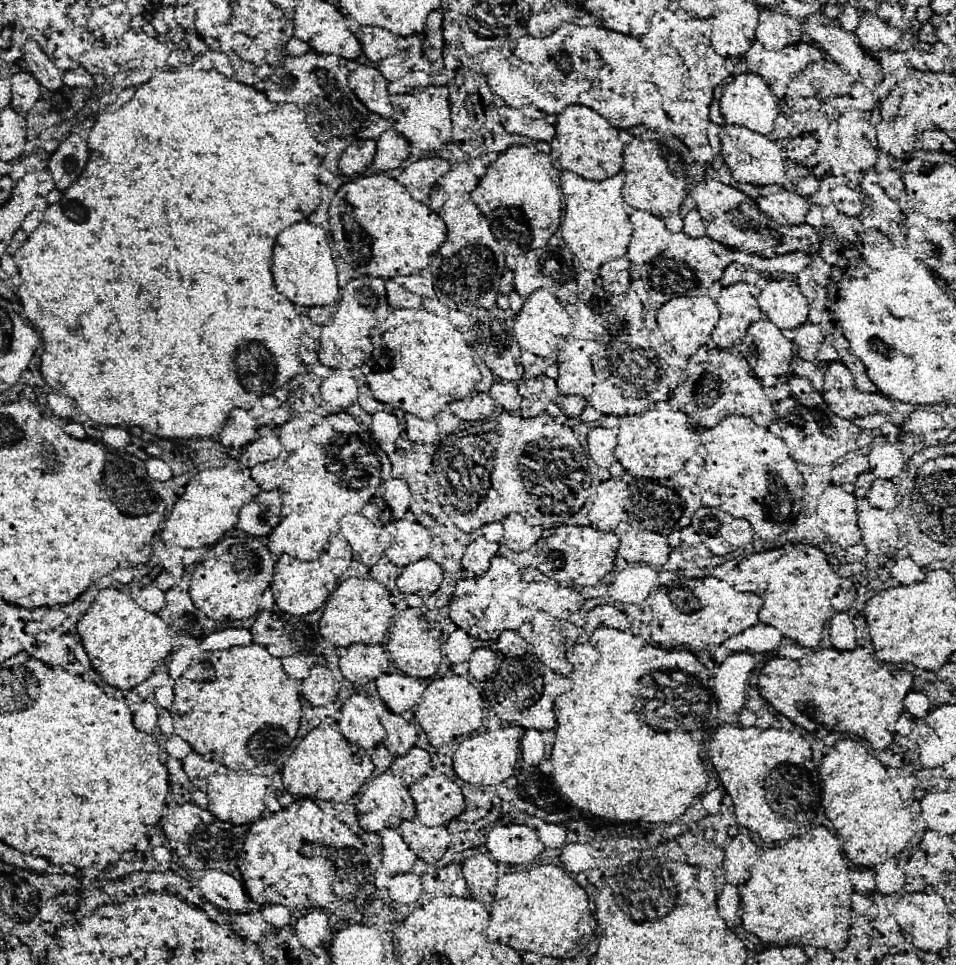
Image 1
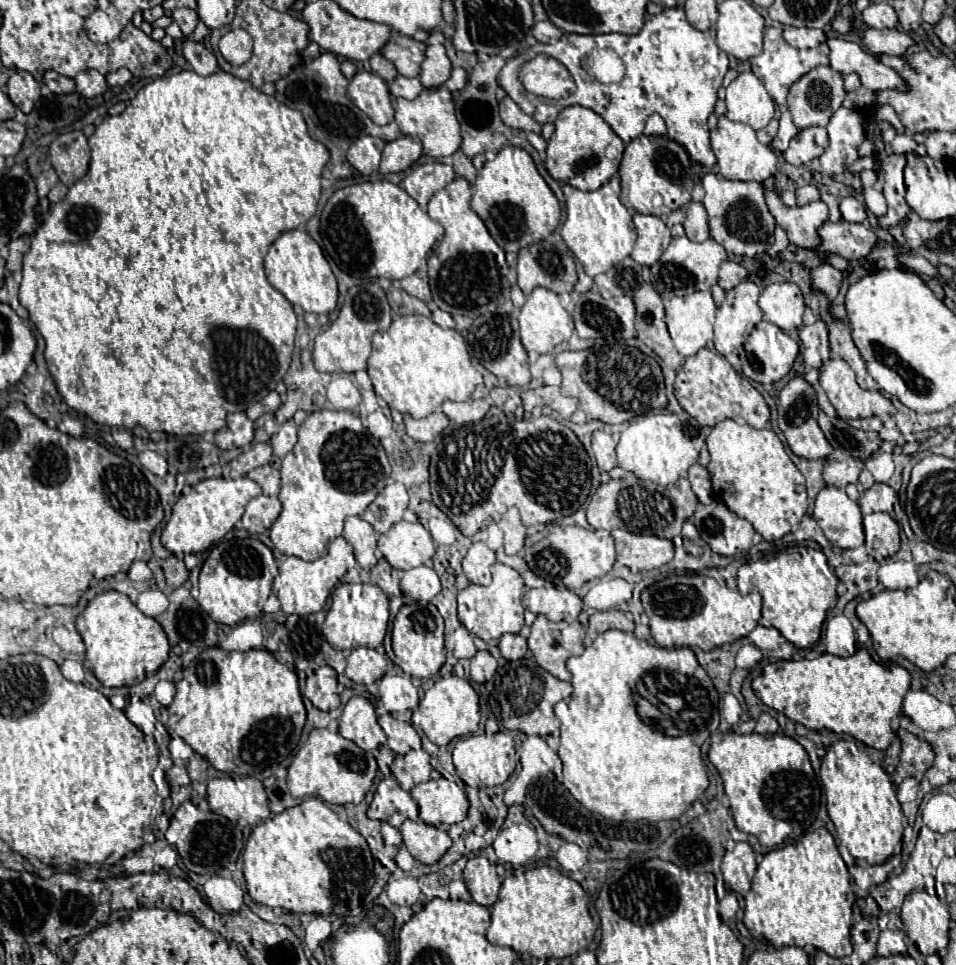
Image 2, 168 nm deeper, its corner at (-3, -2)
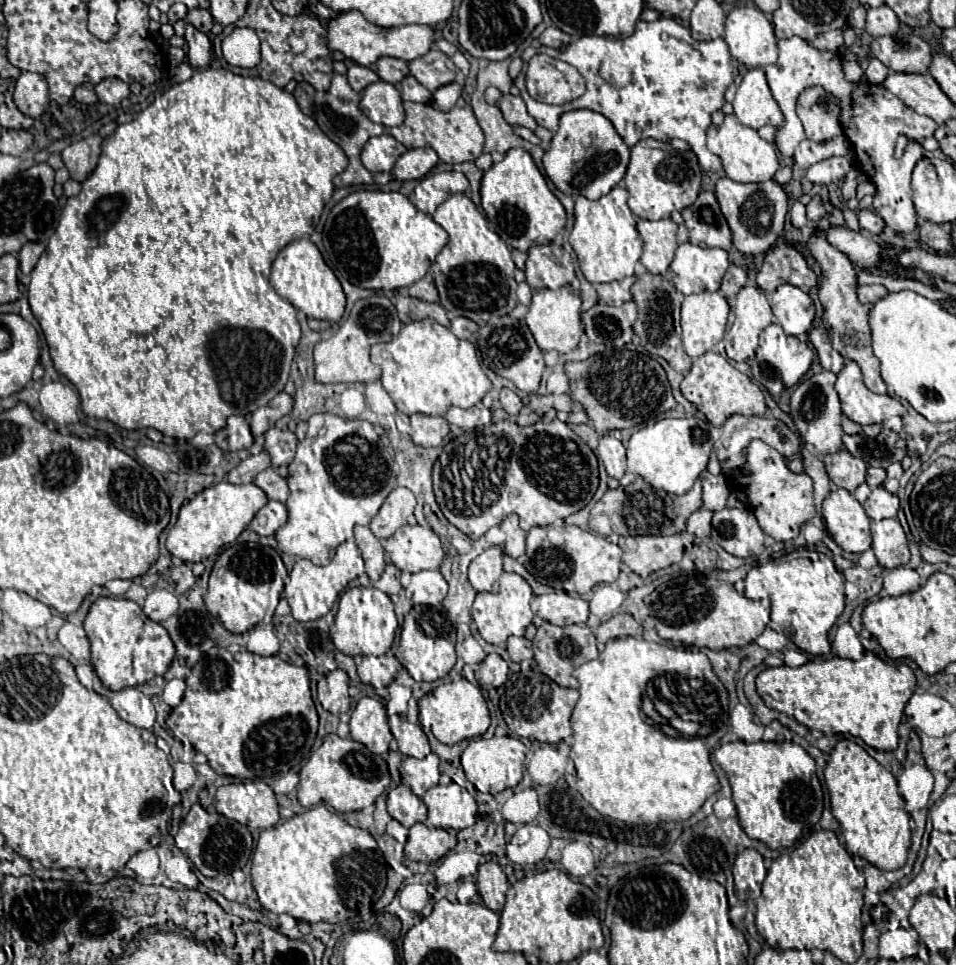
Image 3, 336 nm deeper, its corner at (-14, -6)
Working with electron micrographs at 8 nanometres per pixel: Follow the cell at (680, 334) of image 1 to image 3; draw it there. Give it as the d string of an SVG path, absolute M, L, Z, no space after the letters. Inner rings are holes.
M718 292L686 296L682 302L682 342L686 354L696 360L724 338L728 302Z

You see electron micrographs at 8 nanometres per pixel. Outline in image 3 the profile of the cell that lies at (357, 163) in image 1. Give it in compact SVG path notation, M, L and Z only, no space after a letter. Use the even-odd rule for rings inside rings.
M376 136L370 138L362 150L362 164L370 172L390 172L398 156L402 156L406 148L394 140L392 136Z

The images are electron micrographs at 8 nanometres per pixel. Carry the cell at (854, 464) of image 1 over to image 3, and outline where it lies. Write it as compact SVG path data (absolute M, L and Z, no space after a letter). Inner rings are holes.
M840 450L836 454L830 454L824 458L826 472L830 480L848 492L854 492L860 484L864 484L866 478L866 464L862 458L854 458L846 454L846 450Z

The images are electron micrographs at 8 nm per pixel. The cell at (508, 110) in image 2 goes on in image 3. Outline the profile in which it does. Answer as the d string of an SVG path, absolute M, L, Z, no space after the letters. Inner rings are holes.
M506 94L506 96L500 98L498 106L500 106L500 110L502 110L502 114L504 114L508 124L512 124L512 126L524 126L528 130L536 130L538 128L536 120L526 112L526 104L524 104L524 100L520 96Z

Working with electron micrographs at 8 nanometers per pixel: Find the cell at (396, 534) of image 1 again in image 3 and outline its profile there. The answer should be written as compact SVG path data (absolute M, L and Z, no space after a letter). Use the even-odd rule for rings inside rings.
M402 526L390 536L384 544L390 562L400 568L402 572L422 572L422 570L436 570L444 560L444 550L440 538L434 534L432 528L422 526Z

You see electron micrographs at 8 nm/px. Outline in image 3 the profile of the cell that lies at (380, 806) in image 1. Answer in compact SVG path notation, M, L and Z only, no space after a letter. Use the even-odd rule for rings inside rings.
M400 784L388 794L388 814L410 828L416 822L426 822L426 804L412 794L410 786Z

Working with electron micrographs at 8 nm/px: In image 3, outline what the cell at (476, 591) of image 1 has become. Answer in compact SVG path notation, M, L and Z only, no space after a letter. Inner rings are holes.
M504 572L500 576L500 590L496 594L492 592L480 592L472 604L472 620L478 626L480 636L496 646L504 646L508 636L524 636L526 626L532 622L534 612L531 610L532 588L530 584L514 572Z

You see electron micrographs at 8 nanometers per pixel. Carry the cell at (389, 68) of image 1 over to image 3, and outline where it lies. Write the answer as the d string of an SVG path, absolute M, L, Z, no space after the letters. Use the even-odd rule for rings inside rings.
M380 58L376 62L376 68L378 68L378 76L390 84L398 84L404 76L410 74L406 62L398 58Z

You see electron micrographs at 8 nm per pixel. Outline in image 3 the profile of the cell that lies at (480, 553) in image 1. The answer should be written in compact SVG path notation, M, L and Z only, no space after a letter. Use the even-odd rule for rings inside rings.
M492 546L470 562L468 580L474 586L474 590L478 590L478 592L496 592L498 590L498 578L504 572L503 558L502 548Z

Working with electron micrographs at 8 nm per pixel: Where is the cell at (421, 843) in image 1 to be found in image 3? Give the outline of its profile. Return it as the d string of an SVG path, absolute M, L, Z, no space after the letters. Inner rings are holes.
M414 824L406 842L406 856L416 862L438 862L456 846L456 836L440 828L428 828L426 824Z

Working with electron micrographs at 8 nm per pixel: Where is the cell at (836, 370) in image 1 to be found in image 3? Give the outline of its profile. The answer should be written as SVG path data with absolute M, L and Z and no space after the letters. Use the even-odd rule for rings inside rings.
M846 362L836 380L836 392L844 414L858 424L880 424L890 416L904 416L906 408L892 396L880 396L864 386L862 370L856 362Z

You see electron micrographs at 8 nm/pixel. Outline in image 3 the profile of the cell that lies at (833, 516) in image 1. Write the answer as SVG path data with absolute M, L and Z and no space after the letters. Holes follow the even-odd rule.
M848 490L830 492L824 500L822 516L828 534L844 552L860 554L872 546L870 518Z

